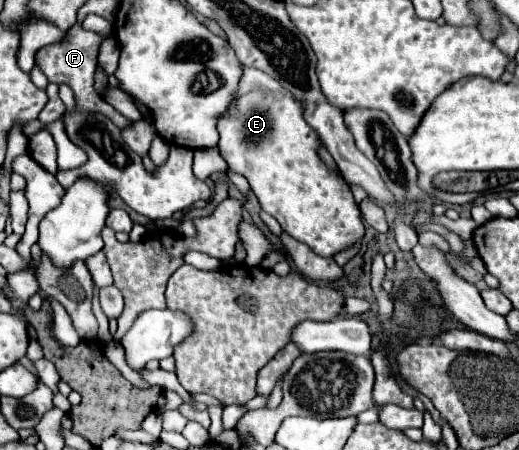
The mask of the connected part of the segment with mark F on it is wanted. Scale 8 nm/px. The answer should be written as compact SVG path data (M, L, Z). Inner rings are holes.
M76 23L74 27L70 27L70 31L66 33L66 37L58 43L52 43L52 45L46 45L42 47L38 53L36 53L36 65L40 67L40 71L48 77L50 85L46 87L46 93L48 93L48 103L46 107L40 111L40 121L44 123L50 123L50 121L56 121L64 115L64 103L60 101L58 97L58 85L56 83L66 83L72 91L74 91L74 97L76 97L76 109L78 111L88 111L88 113L104 113L118 129L126 129L132 125L130 119L126 119L122 113L118 113L110 103L106 103L102 97L96 95L94 91L94 69L96 69L96 57L98 57L98 49L102 45L106 37L100 35L100 33L94 33L94 31L86 31L82 29L80 23Z

